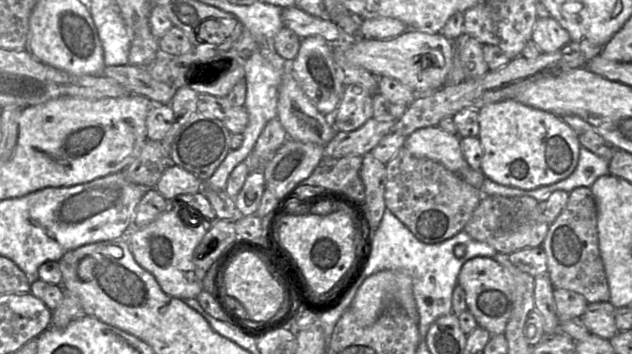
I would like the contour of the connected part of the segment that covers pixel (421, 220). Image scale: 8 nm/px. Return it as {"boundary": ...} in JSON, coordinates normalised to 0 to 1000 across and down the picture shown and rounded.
{"boundary":[[[636,412],[611,463],[609,576],[666,684],[696,686],[731,653],[763,545],[699,463],[658,444]]]}

